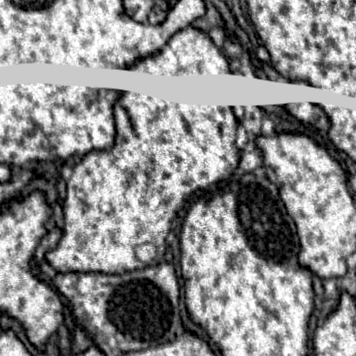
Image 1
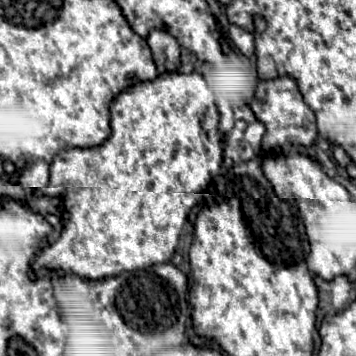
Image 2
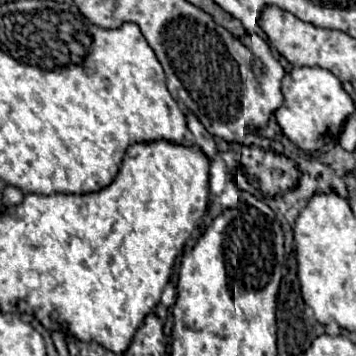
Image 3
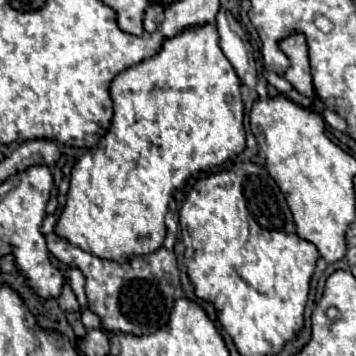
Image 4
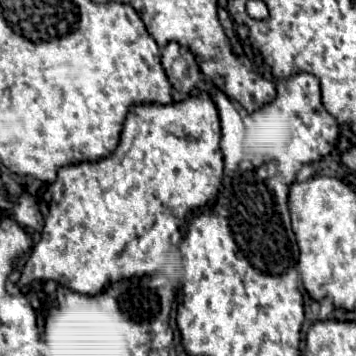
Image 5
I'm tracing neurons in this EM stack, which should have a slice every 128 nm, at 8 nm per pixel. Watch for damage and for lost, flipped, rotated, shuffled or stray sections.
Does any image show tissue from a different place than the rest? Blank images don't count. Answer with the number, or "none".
none

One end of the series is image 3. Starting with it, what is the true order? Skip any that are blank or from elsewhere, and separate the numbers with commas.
3, 5, 2, 1, 4

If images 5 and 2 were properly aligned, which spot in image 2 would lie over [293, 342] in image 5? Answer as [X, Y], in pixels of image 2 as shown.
[302, 343]

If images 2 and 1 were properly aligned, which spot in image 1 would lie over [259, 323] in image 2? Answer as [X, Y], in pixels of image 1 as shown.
[250, 334]

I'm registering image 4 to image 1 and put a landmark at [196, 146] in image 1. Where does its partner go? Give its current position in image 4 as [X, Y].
[196, 134]

